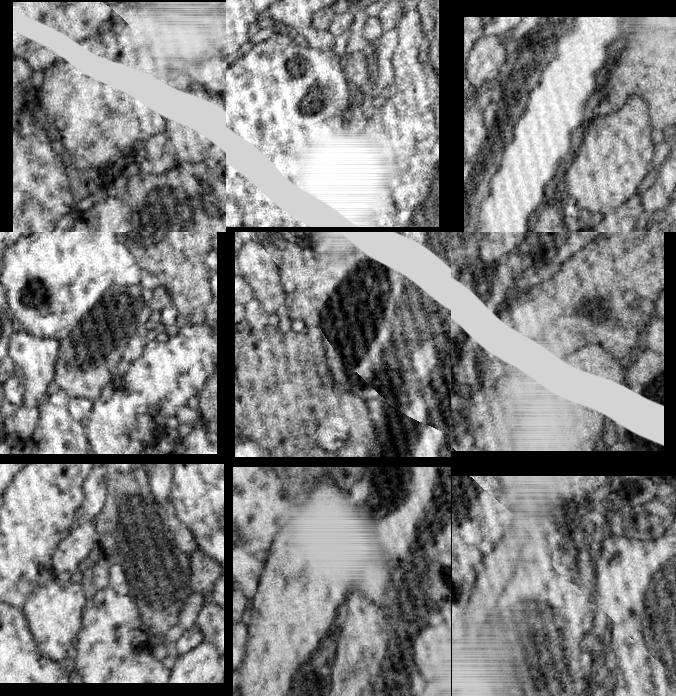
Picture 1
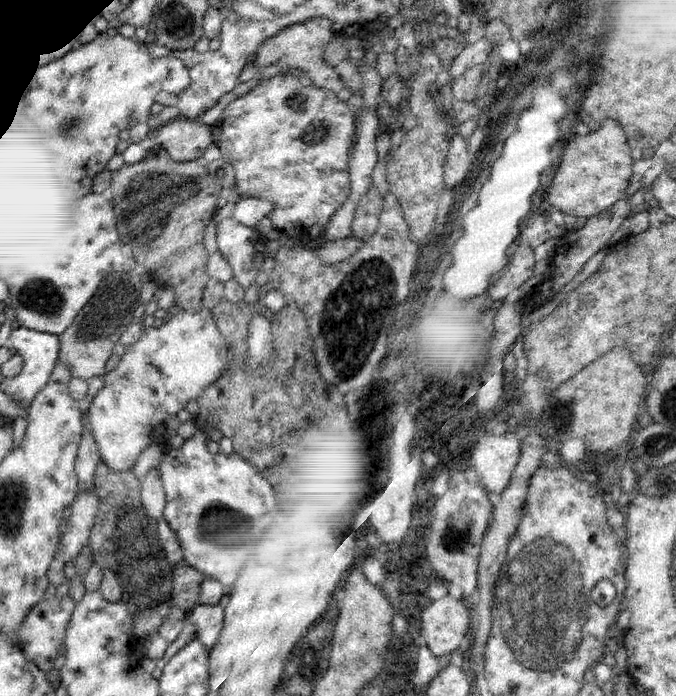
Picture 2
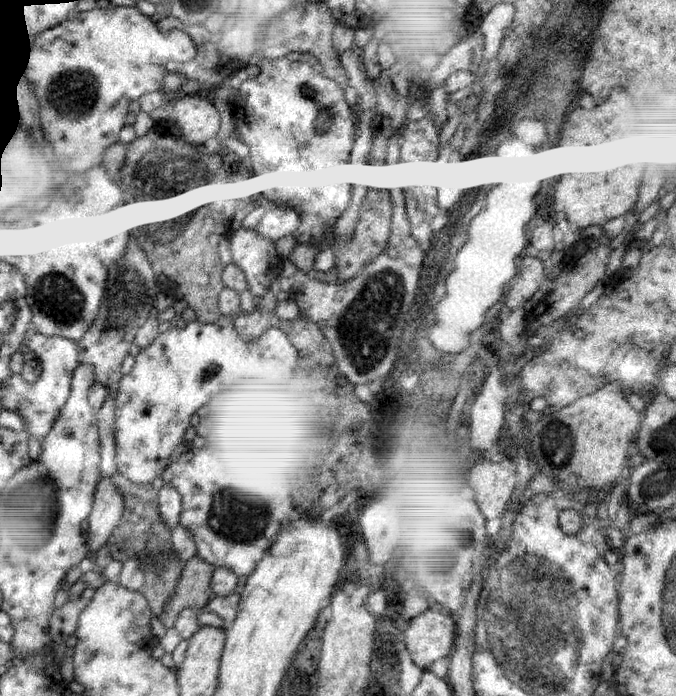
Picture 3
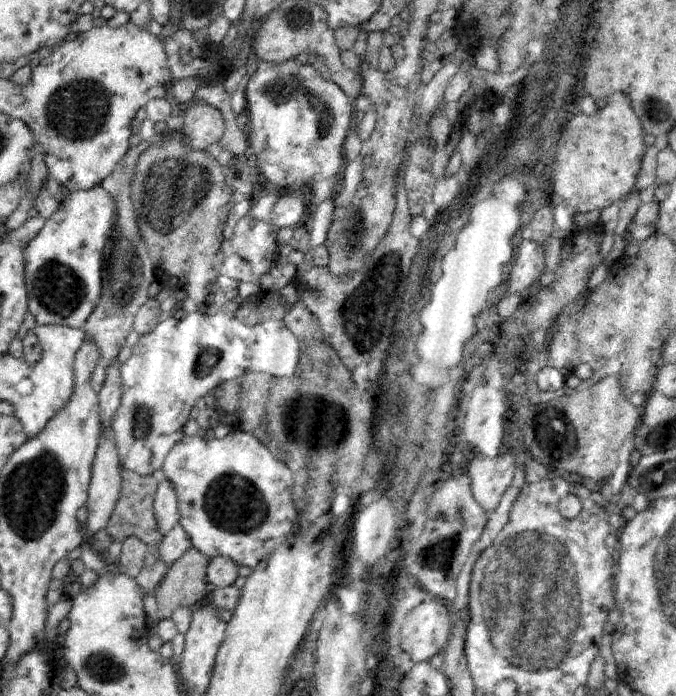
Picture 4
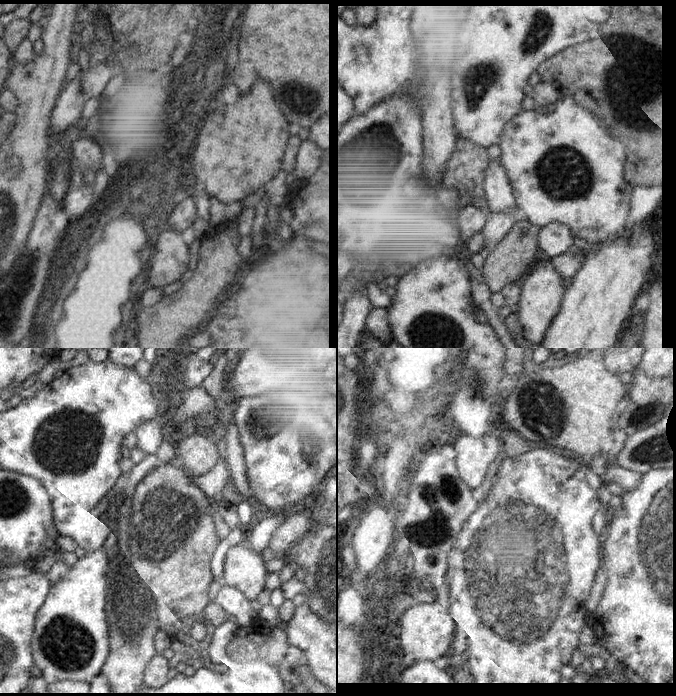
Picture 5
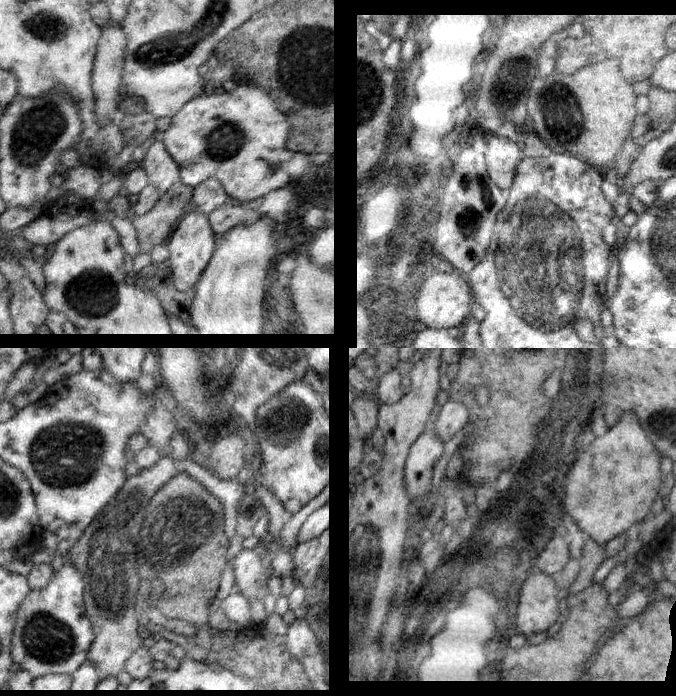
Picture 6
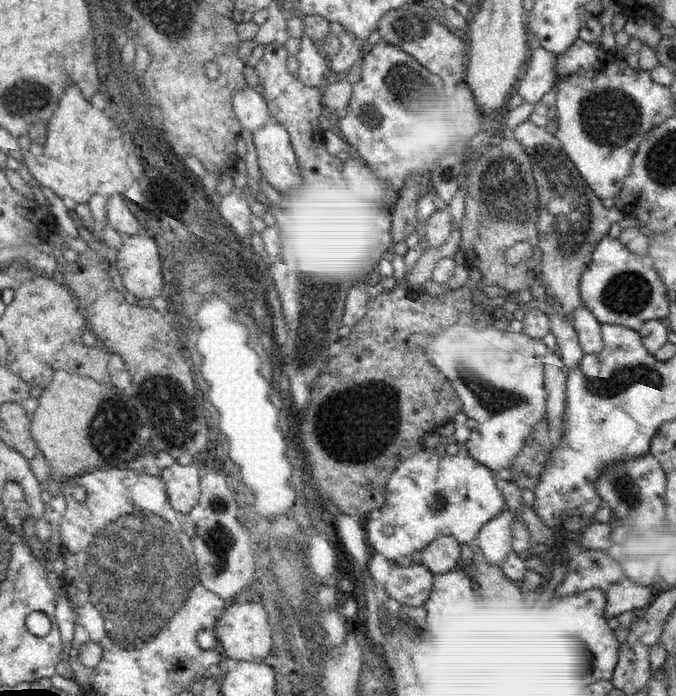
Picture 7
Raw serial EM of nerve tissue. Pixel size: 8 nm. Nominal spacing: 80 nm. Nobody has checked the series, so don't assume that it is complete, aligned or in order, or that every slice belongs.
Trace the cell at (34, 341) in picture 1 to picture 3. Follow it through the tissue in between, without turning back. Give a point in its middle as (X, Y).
(39, 405)

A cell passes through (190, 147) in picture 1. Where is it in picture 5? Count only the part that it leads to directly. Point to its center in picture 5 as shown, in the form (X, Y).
(199, 453)

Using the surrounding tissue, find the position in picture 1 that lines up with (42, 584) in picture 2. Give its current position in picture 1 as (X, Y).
(54, 575)

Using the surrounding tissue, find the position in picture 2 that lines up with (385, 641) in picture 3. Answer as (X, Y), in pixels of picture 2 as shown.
(400, 634)

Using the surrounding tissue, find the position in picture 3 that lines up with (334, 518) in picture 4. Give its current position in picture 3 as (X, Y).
(335, 526)

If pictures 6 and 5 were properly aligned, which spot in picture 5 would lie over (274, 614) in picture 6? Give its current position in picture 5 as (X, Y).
(270, 608)

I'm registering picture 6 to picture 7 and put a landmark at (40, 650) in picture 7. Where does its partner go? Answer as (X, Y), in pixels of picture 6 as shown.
(631, 327)

